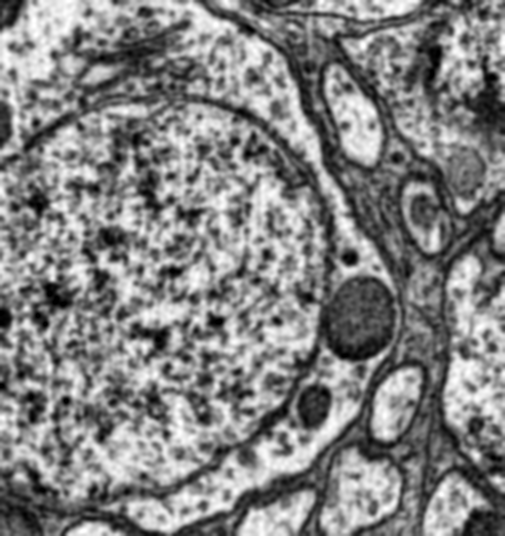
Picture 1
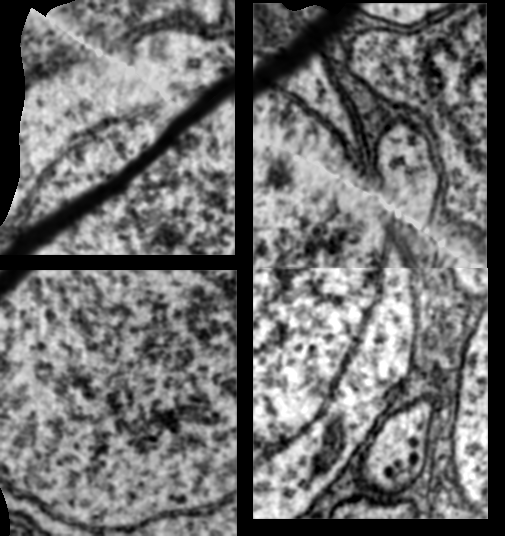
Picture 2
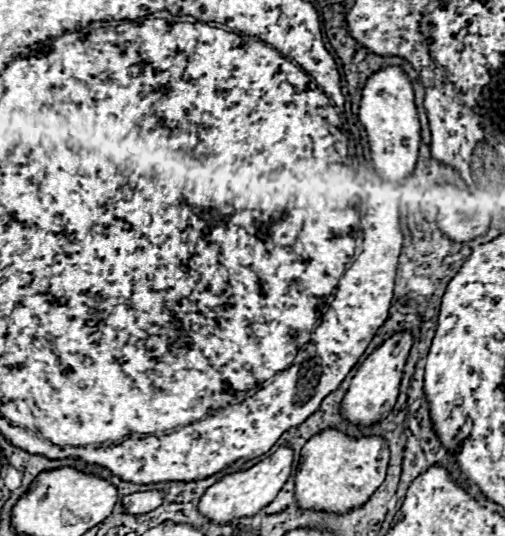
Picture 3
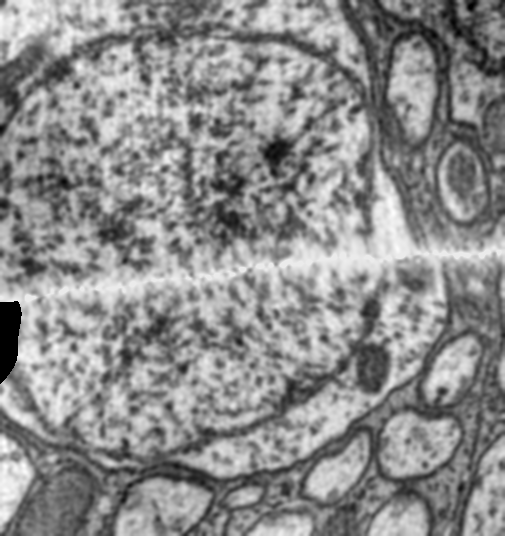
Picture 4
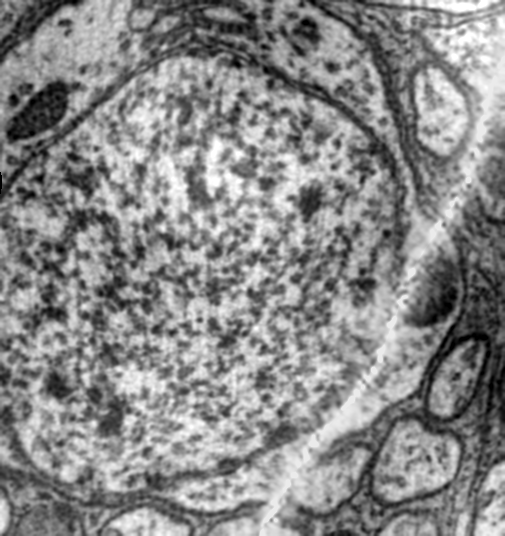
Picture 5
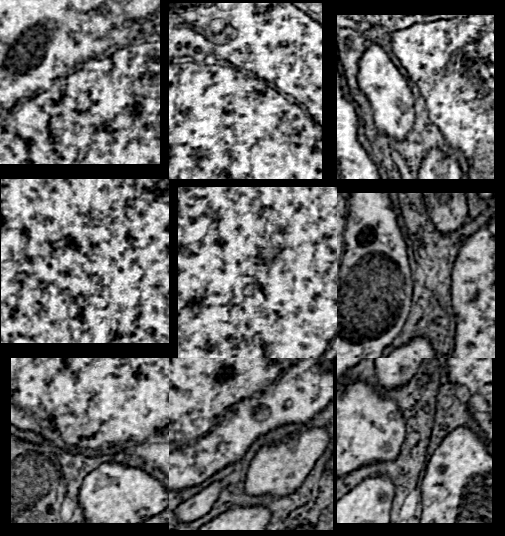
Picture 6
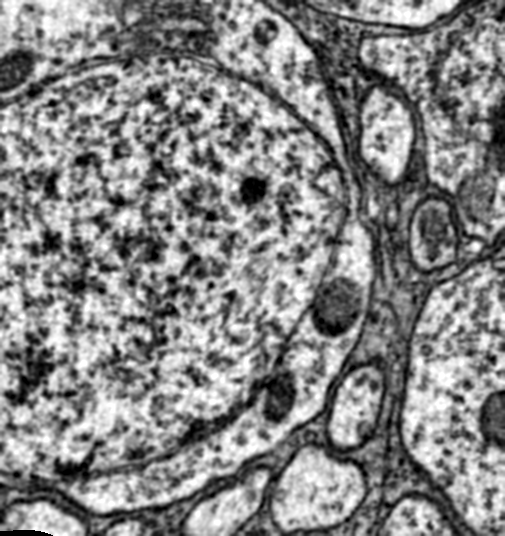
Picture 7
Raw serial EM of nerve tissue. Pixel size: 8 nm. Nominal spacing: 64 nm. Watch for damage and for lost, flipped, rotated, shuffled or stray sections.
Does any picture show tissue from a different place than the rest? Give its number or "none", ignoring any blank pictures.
none

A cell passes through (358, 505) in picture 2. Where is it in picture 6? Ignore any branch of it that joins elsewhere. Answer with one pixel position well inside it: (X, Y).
(362, 427)

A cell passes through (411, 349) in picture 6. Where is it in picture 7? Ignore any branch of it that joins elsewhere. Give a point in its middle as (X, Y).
(357, 407)

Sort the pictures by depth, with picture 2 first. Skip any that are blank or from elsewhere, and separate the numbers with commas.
2, 3, 4, 7, 5, 1, 6

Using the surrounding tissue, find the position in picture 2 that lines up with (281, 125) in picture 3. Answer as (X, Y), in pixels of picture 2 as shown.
(313, 181)

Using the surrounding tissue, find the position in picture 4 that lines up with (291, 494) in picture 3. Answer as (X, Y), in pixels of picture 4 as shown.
(374, 481)

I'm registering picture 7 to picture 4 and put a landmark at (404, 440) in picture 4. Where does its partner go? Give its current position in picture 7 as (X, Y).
(299, 496)

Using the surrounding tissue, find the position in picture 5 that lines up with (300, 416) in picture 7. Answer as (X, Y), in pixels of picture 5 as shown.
(392, 401)

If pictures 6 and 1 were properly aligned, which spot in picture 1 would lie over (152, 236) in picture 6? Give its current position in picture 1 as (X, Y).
(123, 288)

